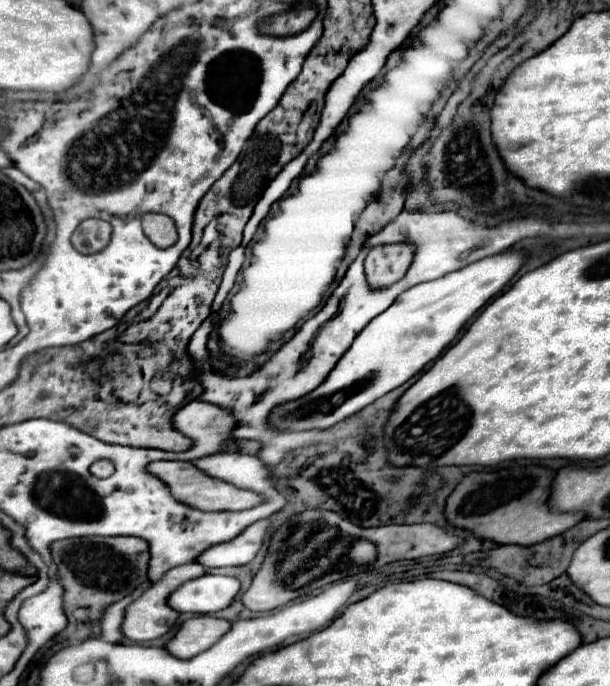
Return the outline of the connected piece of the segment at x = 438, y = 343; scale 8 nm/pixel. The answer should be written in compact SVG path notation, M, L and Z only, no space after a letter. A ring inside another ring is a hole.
M504 250L496 256L490 258L482 258L474 264L468 264L462 270L450 272L438 280L432 282L422 282L418 286L412 286L410 290L402 292L396 302L384 310L382 314L378 314L352 342L352 346L346 350L346 354L338 360L338 364L332 368L332 372L328 374L328 378L316 388L312 390L312 394L306 394L294 402L276 406L270 412L270 426L274 426L276 430L324 430L330 428L338 422L342 422L344 418L360 412L362 408L366 408L368 404L372 404L374 400L378 400L380 396L388 394L390 390L402 386L406 380L410 380L412 376L416 376L428 362L436 360L440 356L440 352L452 344L452 340L458 336L460 328L494 296L498 294L506 282L520 270L520 266L524 264L526 256L524 252L518 250Z

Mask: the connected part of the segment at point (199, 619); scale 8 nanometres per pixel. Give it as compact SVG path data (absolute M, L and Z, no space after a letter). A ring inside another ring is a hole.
M196 616L180 624L174 638L164 646L176 658L192 658L202 650L208 650L226 630L230 628L228 620L214 616Z

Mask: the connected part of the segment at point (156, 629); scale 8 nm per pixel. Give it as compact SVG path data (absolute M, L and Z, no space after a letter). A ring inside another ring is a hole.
M190 562L190 564L182 564L182 566L176 566L174 570L168 570L156 584L152 584L140 598L136 598L128 608L126 608L126 618L122 622L122 634L124 638L132 640L132 642L146 642L146 640L154 640L154 638L160 638L164 636L178 620L178 612L172 610L168 606L168 596L186 580L192 580L192 578L198 578L206 574L206 568L198 562Z

